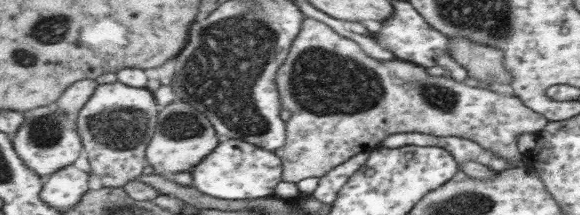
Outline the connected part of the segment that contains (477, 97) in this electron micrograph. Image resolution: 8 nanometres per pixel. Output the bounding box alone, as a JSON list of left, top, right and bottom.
[276,17,550,183]

